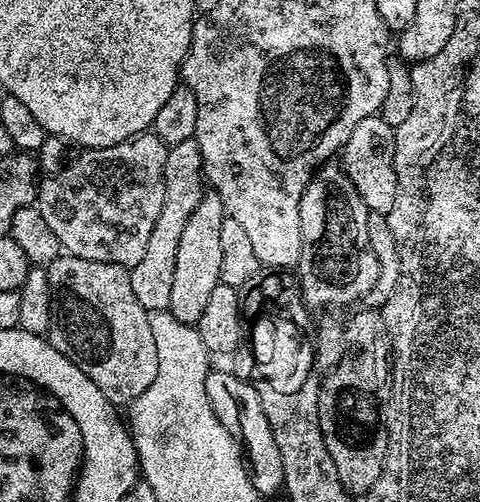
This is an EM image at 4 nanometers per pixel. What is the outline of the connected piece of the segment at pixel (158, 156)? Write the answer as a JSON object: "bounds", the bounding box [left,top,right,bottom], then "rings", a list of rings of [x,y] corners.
{"bounds":[36,130,167,270],"rings":[[[147,130],[130,140],[116,142],[116,146],[79,151],[64,170],[41,177],[36,206],[69,255],[92,258],[92,262],[112,262],[127,270],[140,262],[148,246],[148,238],[152,235],[152,226],[156,226],[156,218],[160,215],[160,206],[164,206],[167,147],[157,134]]]}

